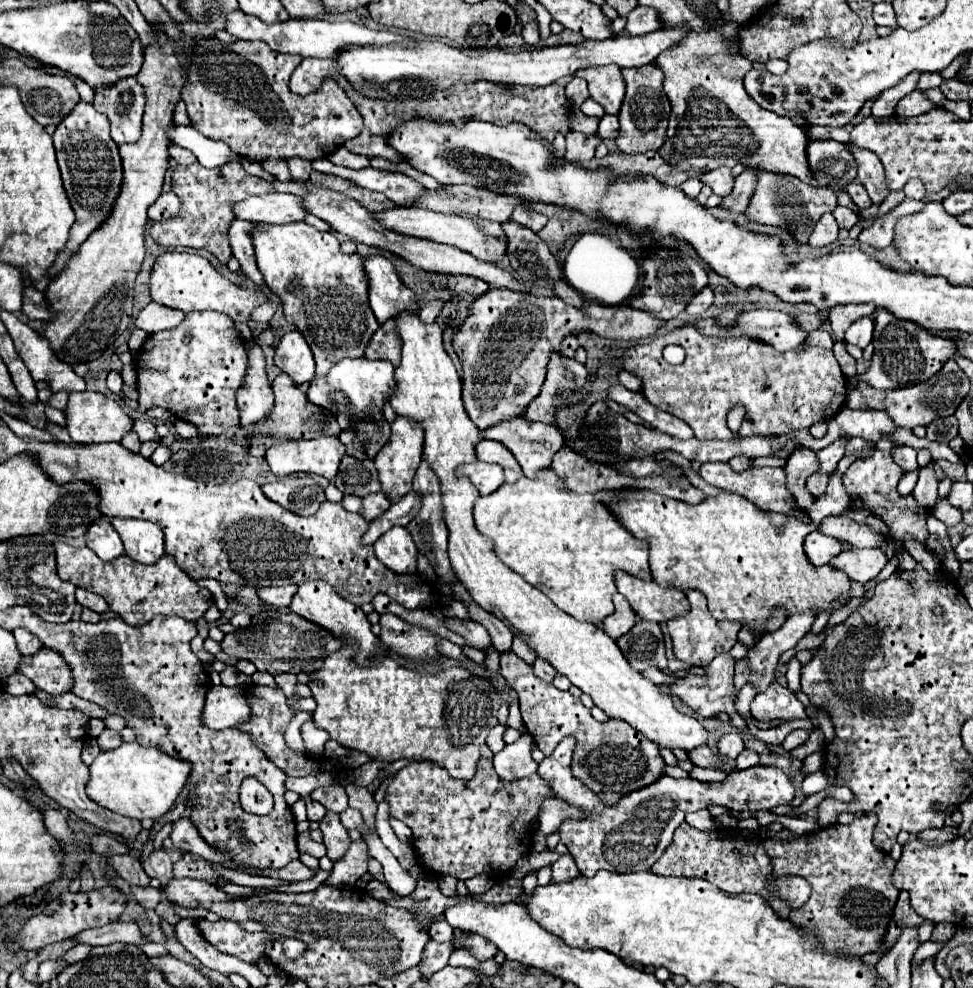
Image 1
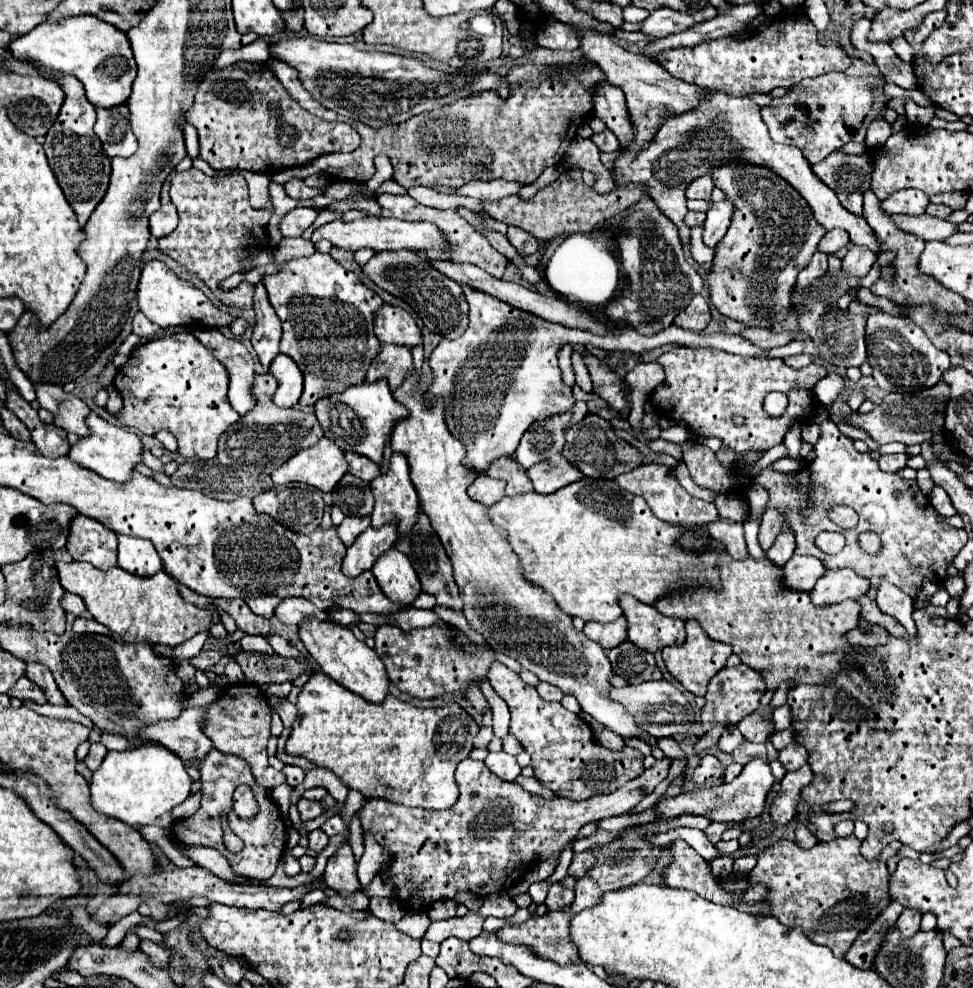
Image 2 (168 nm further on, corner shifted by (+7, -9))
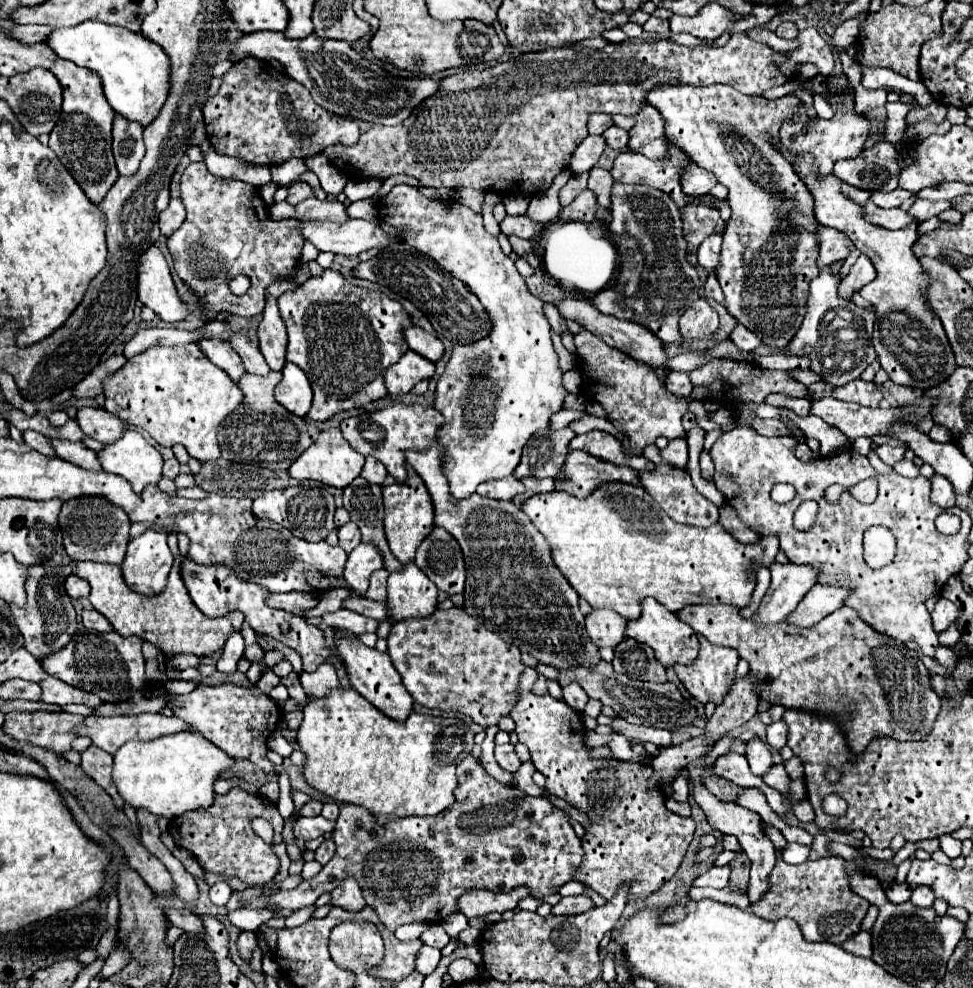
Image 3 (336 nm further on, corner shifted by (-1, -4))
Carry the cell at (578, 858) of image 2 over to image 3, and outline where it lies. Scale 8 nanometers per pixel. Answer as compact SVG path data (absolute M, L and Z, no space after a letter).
M532 668L524 670L520 680L520 704L510 712L510 718L516 722L518 740L528 746L536 770L544 774L546 790L566 800L590 820L582 838L586 852L584 868L576 880L606 900L612 900L622 884L628 884L628 902L644 900L676 874L692 842L696 822L672 814L666 808L662 790L648 790L648 780L654 772L650 766L620 762L616 758L590 760L582 738L582 724L578 724L582 722L578 712L552 696L534 696L530 688L536 676Z

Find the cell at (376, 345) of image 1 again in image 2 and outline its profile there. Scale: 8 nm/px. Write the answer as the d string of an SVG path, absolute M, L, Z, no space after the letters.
M384 343L366 373L366 381L386 379L388 385L392 389L396 389L396 385L400 385L400 381L404 379L404 373L408 373L408 369L414 369L410 349L404 345Z

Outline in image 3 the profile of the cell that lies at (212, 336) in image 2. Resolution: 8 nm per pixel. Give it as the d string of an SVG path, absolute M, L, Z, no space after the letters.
M202 338L202 340L196 340L196 344L208 356L208 360L220 366L234 382L238 382L240 376L246 372L244 366L240 364L240 356L232 350L232 346L226 340Z

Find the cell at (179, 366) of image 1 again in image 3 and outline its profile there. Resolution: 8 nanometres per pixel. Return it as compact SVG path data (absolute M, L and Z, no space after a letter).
M196 344L172 348L152 346L144 354L130 358L118 372L104 380L104 396L106 396L106 402L102 406L104 410L148 432L160 446L172 448L174 444L182 444L188 450L188 454L200 462L220 458L220 446L216 440L220 420L224 420L224 416L228 416L242 400L240 388L230 380L230 376L222 368L212 364Z

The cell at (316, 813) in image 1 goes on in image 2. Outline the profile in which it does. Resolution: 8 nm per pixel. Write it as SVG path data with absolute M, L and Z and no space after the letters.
M314 829L308 833L308 847L314 851L322 851L328 845L328 835L322 829Z

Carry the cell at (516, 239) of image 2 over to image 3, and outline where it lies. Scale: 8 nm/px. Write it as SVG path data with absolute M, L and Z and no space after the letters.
M510 236L508 240L512 244L512 252L516 252L520 258L524 258L532 268L540 266L540 258L536 256L536 248L534 248L532 240L522 240L522 238L516 238L516 236Z

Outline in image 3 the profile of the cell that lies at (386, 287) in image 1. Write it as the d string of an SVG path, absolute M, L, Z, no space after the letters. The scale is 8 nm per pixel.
M410 326L404 332L406 332L406 342L408 342L410 350L418 352L420 356L424 356L430 362L438 362L442 358L444 344L436 336L424 332L420 326Z

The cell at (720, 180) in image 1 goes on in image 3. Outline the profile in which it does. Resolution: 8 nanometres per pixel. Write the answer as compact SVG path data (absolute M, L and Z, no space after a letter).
M690 162L684 168L682 176L680 176L680 184L682 184L684 194L688 194L688 196L704 196L716 186L716 178L708 170L704 170L704 168L696 166L694 162Z

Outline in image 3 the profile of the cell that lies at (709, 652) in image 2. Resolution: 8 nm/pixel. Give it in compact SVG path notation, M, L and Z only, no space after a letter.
M704 636L700 640L698 660L690 666L674 666L684 688L702 704L722 704L724 696L734 684L738 652L726 646L714 646Z

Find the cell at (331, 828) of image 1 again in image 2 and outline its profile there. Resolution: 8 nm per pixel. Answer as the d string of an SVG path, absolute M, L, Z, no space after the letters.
M342 843L336 849L336 853L328 859L326 873L324 873L324 885L338 891L340 895L352 895L360 889L360 883L356 877L354 855L348 843Z

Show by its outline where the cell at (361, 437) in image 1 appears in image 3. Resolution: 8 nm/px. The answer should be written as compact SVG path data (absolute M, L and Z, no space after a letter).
M366 458L366 464L362 468L362 478L370 484L382 486L382 482L386 478L386 468L376 458Z

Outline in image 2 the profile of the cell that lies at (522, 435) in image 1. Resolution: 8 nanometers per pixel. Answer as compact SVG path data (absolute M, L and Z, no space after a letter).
M554 455L546 461L532 465L530 469L526 469L526 475L532 481L536 493L554 493L556 489L584 477L580 471L576 471L574 465L568 465L562 455Z

